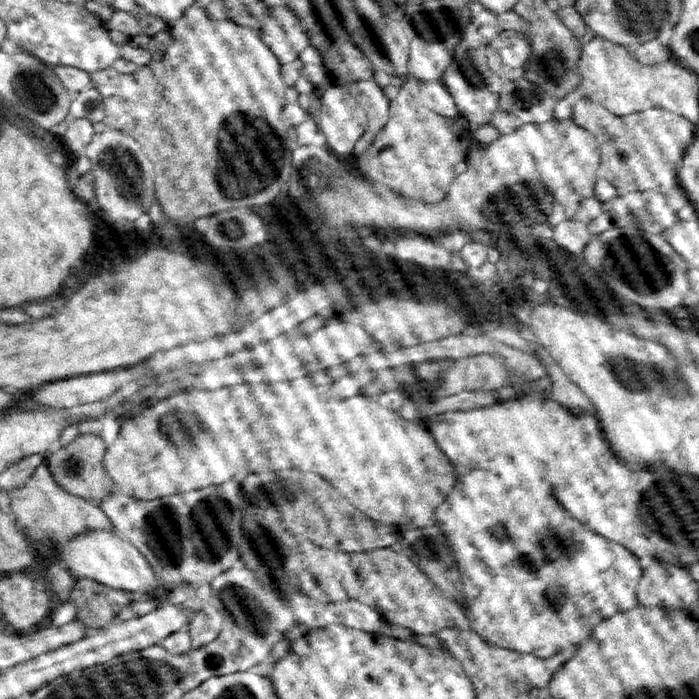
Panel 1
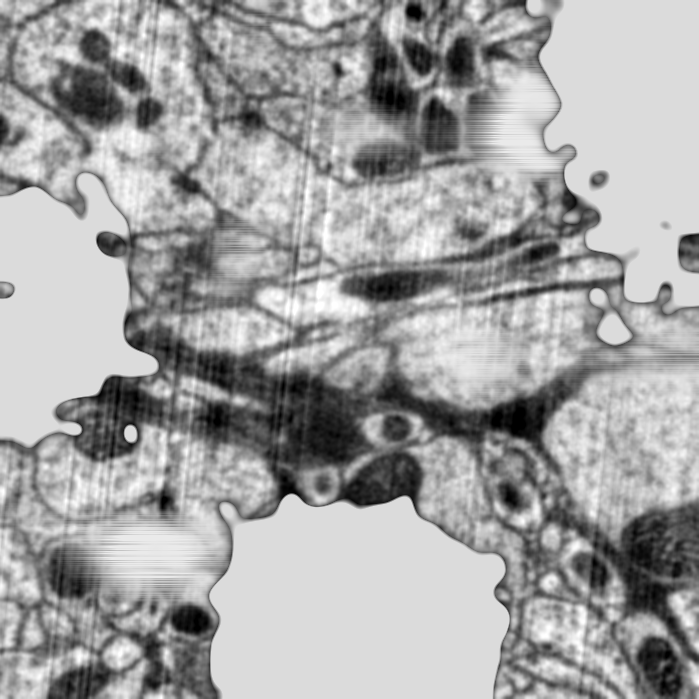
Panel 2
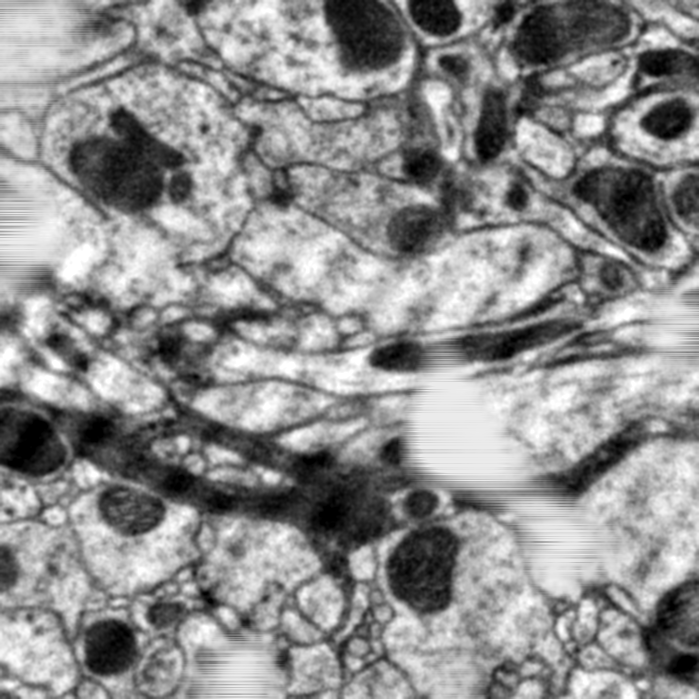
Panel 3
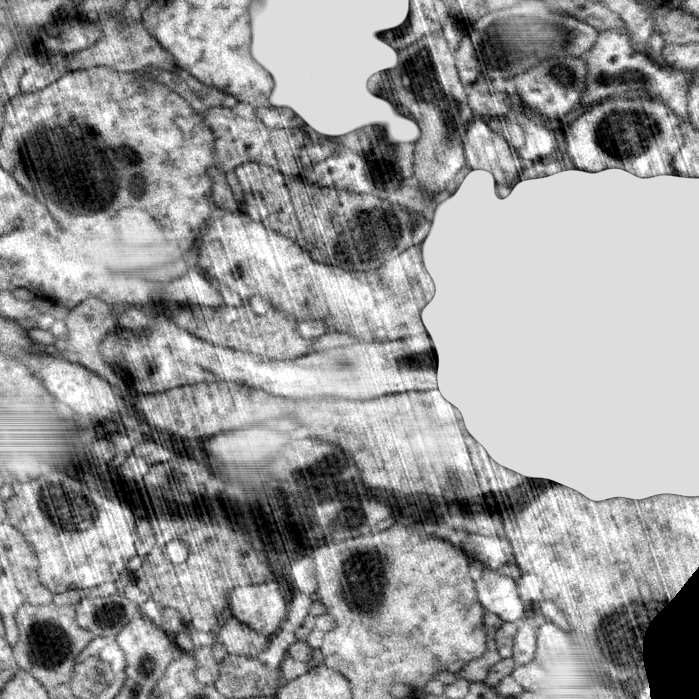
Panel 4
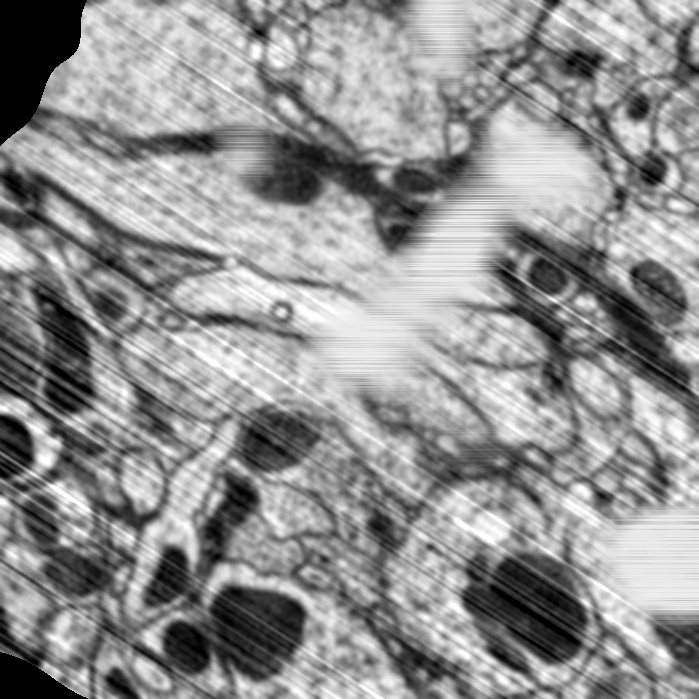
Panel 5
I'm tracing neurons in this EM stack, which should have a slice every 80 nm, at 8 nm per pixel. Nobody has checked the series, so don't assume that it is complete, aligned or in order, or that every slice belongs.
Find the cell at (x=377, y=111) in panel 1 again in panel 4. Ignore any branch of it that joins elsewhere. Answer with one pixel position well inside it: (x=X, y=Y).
(x=239, y=639)

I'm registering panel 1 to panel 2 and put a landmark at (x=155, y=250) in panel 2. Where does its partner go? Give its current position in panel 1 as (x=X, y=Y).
(x=484, y=391)

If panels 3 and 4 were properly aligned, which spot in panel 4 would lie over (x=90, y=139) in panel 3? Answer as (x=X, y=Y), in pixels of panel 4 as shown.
(x=43, y=136)

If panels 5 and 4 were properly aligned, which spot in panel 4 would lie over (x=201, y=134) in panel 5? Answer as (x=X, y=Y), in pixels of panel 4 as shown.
(x=551, y=494)

